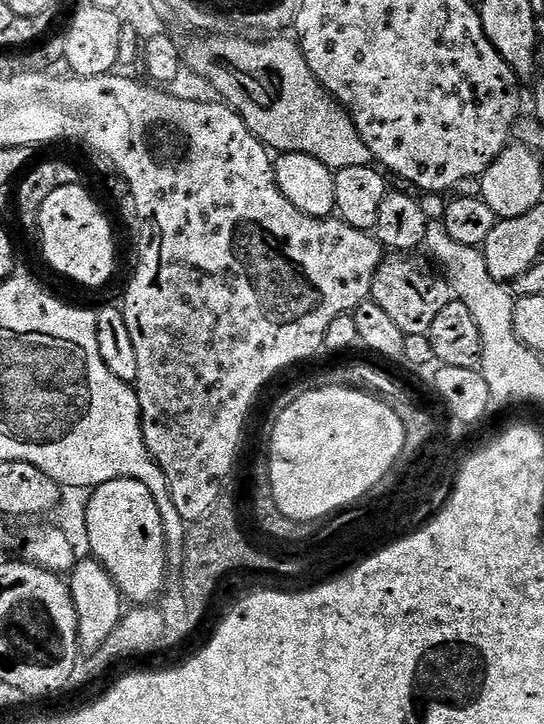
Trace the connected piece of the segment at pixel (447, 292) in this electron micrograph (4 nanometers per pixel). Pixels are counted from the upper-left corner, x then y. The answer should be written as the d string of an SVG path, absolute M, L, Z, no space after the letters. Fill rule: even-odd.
M392 254L381 260L376 268L372 283L371 300L382 306L383 312L394 321L394 326L402 330L405 337L410 335L427 336L434 318L454 298L452 288L443 275L431 272L420 260L412 260L408 254Z

